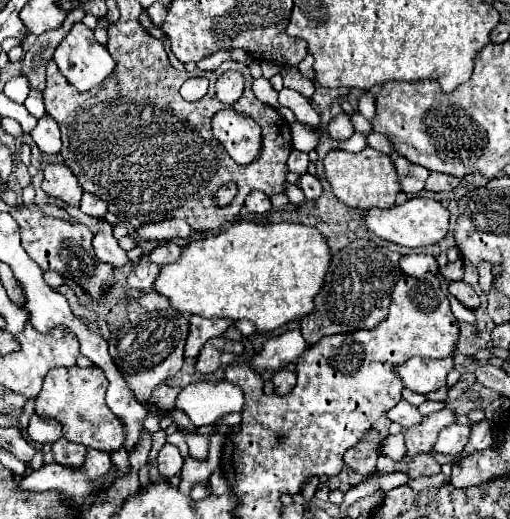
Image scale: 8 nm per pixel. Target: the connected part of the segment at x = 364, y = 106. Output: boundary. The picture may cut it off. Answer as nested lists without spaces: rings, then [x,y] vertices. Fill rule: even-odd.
[[[365,92],[361,98],[359,98],[359,112],[367,118],[367,120],[373,120],[375,116],[375,96],[371,92]]]

